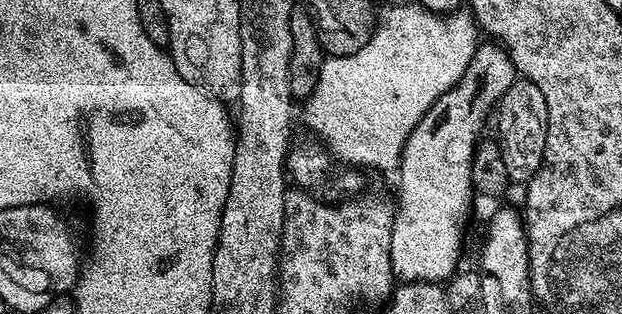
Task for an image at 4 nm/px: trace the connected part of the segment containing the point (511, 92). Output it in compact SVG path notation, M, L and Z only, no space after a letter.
M517 78L506 90L496 106L498 116L498 140L501 144L506 172L511 183L527 184L540 170L545 158L546 132L549 113L546 98L532 81Z

